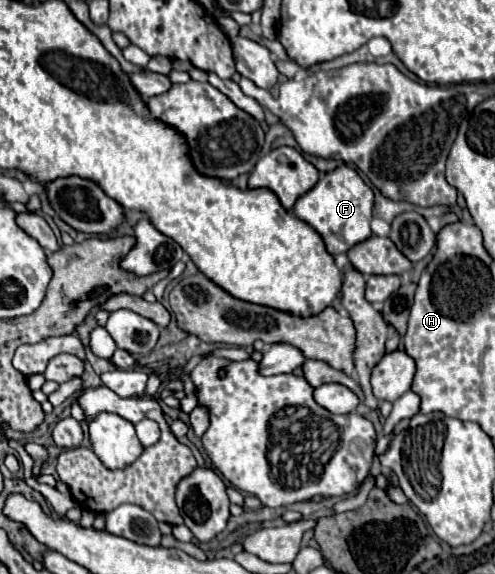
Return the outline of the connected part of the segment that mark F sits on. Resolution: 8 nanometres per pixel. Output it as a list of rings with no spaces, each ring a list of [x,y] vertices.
[[[341,165],[329,173],[323,173],[317,185],[301,195],[293,205],[293,213],[309,223],[325,241],[331,255],[347,253],[353,245],[371,237],[371,211],[373,191],[365,185],[359,173],[347,165]]]

